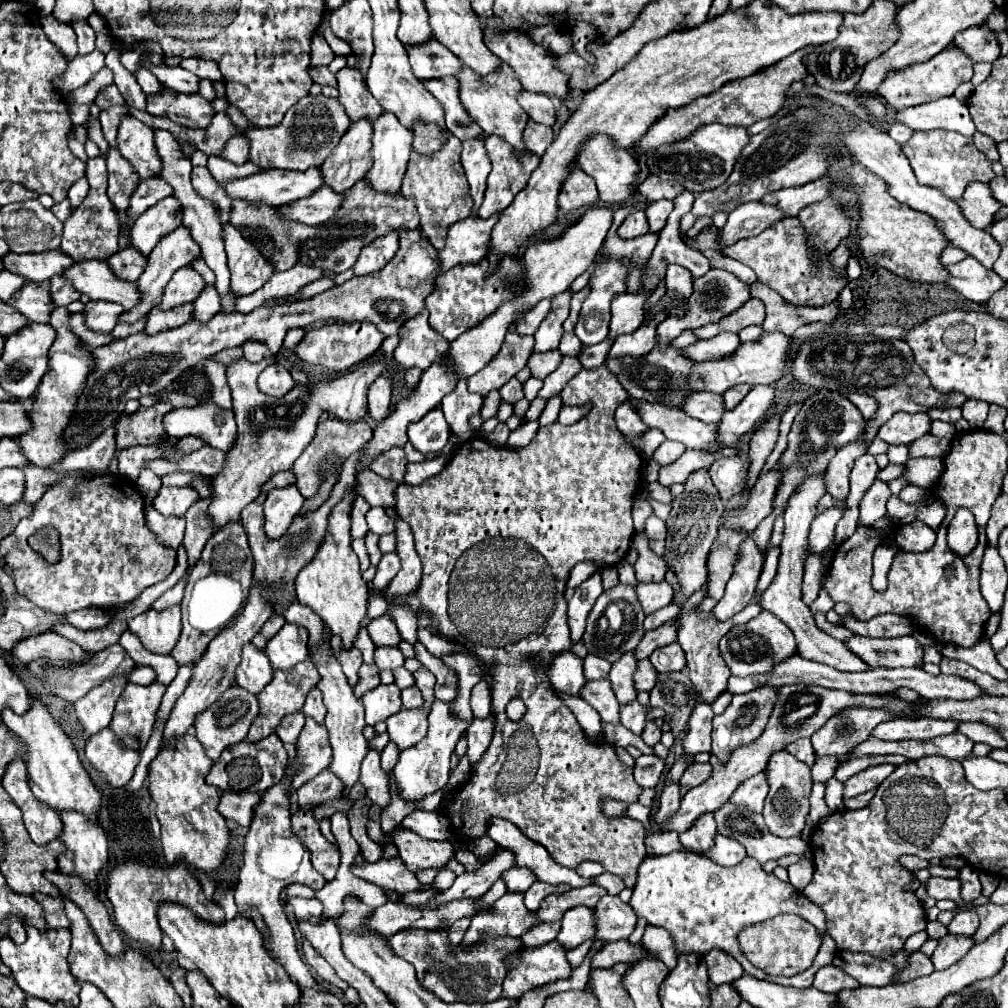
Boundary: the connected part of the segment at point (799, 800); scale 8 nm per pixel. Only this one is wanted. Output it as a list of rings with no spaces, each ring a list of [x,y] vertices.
[[[780,750],[780,752],[772,754],[772,762],[768,762],[766,772],[768,772],[768,782],[770,782],[770,792],[766,796],[766,804],[764,804],[764,812],[762,812],[766,826],[770,828],[772,834],[776,834],[780,838],[800,836],[800,832],[806,826],[806,816],[810,810],[808,794],[814,784],[812,776],[810,776],[810,768],[804,766],[804,762],[800,762],[786,750]]]

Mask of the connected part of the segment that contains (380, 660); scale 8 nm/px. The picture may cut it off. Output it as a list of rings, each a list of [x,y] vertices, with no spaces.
[[[396,646],[376,648],[376,652],[374,652],[374,662],[376,662],[376,666],[378,666],[380,670],[384,670],[384,668],[396,670],[396,668],[404,666],[404,660],[406,660],[404,654],[402,654],[400,648],[396,648]]]

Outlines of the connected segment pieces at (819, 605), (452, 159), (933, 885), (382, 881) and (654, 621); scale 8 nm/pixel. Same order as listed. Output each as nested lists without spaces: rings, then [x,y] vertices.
[[[823,580],[821,584],[821,589],[819,591],[818,598],[811,604],[810,610],[813,615],[818,611],[828,611],[834,607],[835,603],[828,595],[827,591],[824,589]]]
[[[450,136],[442,152],[434,154],[432,158],[420,158],[420,154],[414,152],[410,156],[408,170],[402,182],[402,196],[416,202],[422,232],[430,240],[430,244],[436,246],[436,250],[444,246],[448,226],[452,226],[452,222],[458,222],[460,218],[468,218],[472,212],[470,188],[460,164],[460,152],[462,152],[462,142],[456,136]]]
[[[928,878],[926,880],[926,894],[932,896],[934,900],[954,900],[954,902],[962,902],[960,898],[960,882],[958,878]]]
[[[382,858],[380,862],[374,862],[374,864],[364,862],[362,868],[358,864],[358,866],[352,866],[350,870],[352,870],[352,874],[356,874],[372,884],[378,884],[380,888],[396,890],[400,894],[428,890],[424,884],[418,882],[418,878],[406,868],[406,864],[400,858],[394,858],[394,860]]]
[[[668,604],[668,606],[652,612],[650,616],[646,616],[646,620],[644,620],[644,630],[654,630],[654,628],[670,622],[670,620],[676,618],[678,614],[680,614],[680,610],[678,610],[674,604]]]

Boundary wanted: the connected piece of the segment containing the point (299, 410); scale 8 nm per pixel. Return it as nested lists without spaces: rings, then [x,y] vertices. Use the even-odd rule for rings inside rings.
[[[242,358],[228,364],[228,386],[232,390],[232,410],[238,424],[238,436],[234,446],[226,452],[222,470],[212,480],[208,516],[212,518],[216,528],[236,522],[240,518],[240,512],[258,498],[260,488],[270,480],[270,476],[280,470],[292,470],[292,464],[314,438],[318,418],[324,410],[344,422],[362,420],[368,414],[368,386],[386,368],[386,364],[374,362],[372,366],[362,366],[360,370],[344,374],[330,382],[310,384],[308,388],[294,386],[284,398],[268,398],[266,394],[260,394],[257,379],[261,371],[272,363],[274,360],[271,358],[258,363]]]

